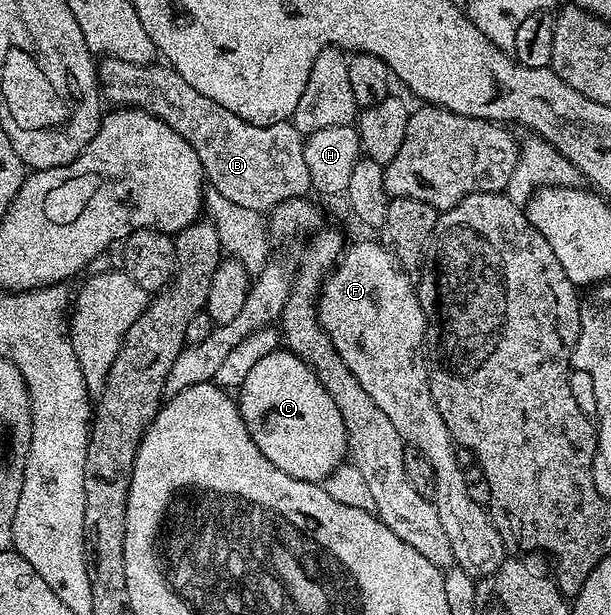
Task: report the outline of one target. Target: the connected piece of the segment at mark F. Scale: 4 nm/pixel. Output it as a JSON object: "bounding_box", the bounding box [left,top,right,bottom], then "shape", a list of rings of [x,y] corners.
{"bounding_box":[317,242,505,579],"shape":[[[355,242],[352,246],[350,243],[336,262],[335,269],[323,279],[323,288],[317,299],[319,323],[323,325],[333,348],[337,348],[337,356],[341,356],[345,368],[349,368],[349,372],[353,372],[357,378],[357,384],[369,392],[373,404],[377,404],[377,408],[389,416],[389,421],[393,423],[393,428],[397,428],[404,443],[417,447],[425,460],[429,460],[435,477],[433,501],[437,508],[437,520],[441,520],[441,528],[445,528],[445,536],[449,536],[449,548],[453,548],[457,565],[469,572],[473,579],[489,578],[505,560],[503,537],[497,532],[488,507],[469,496],[469,488],[465,488],[464,467],[459,466],[459,458],[455,455],[457,447],[451,440],[449,428],[445,428],[445,420],[441,420],[441,412],[437,412],[437,404],[433,404],[427,383],[428,363],[425,361],[427,321],[416,287],[412,279],[411,282],[407,279],[410,277],[387,247],[375,242]]]}

